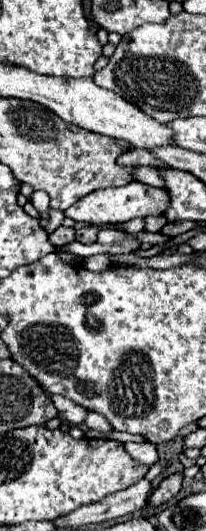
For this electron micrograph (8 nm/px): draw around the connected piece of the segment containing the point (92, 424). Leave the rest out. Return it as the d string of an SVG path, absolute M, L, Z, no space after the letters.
M88 412L88 416L86 416L84 422L92 430L100 430L100 432L110 432L112 430L112 426L100 414L96 414L96 412Z

